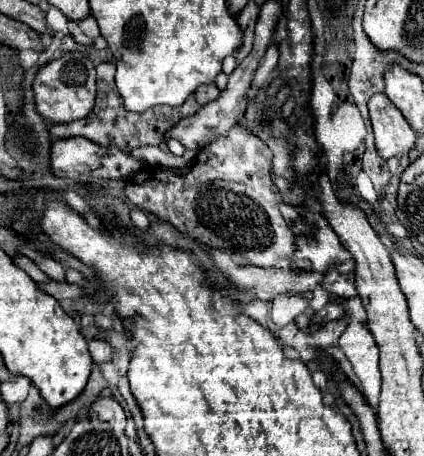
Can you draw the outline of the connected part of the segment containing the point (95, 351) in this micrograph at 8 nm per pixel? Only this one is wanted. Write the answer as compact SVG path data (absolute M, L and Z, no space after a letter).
M91 339L89 341L89 353L91 353L93 363L97 367L101 367L105 363L111 363L111 359L113 359L113 347L103 339Z

